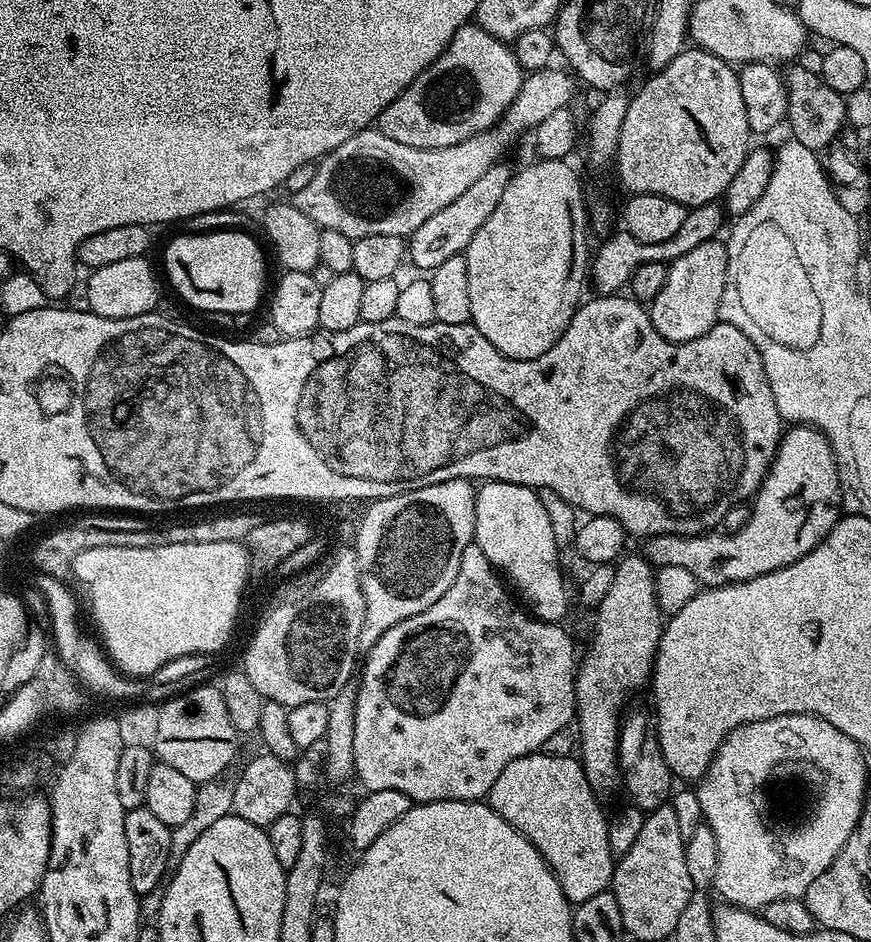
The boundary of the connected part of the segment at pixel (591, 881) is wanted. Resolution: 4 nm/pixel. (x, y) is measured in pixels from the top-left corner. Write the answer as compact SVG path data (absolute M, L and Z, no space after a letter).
M543 751L533 752L510 762L488 791L486 803L538 849L558 878L562 894L575 906L612 883L614 844L608 838L609 817L604 816L601 801L590 790L579 759L544 755Z

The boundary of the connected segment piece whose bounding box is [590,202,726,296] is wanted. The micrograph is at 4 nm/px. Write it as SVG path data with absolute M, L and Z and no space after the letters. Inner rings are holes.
M713 202L697 208L689 208L686 218L682 218L682 227L672 237L666 238L666 242L638 242L634 234L623 230L605 235L601 239L605 240L601 242L600 249L597 252L595 249L590 256L591 291L602 296L617 295L631 285L632 275L634 270L638 270L638 266L650 262L658 262L665 266L673 264L675 260L682 258L682 254L690 254L694 246L702 246L702 242L717 239L721 235L720 223L723 220L726 220L723 203Z

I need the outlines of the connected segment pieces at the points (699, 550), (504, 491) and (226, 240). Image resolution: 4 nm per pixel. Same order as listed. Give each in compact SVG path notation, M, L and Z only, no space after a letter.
M792 426L781 435L780 445L772 465L760 491L751 501L751 512L746 526L742 526L737 533L726 533L713 530L698 536L649 536L643 541L643 555L653 565L682 566L698 578L701 585L715 586L718 584L737 584L762 574L770 574L782 566L790 566L790 562L798 562L802 554L810 554L826 534L841 518L844 499L840 493L840 479L836 455L828 439L818 429L811 426Z
M501 480L481 483L476 488L474 542L518 596L520 591L519 599L531 615L551 624L563 621L568 612L568 592L564 589L564 576L560 573L562 550L554 542L550 517L546 514L546 506L542 506L537 489Z
M204 232L201 234L201 236L176 236L164 248L164 272L166 275L168 275L168 280L170 283L172 283L173 290L176 291L177 294L180 295L181 298L184 299L185 302L188 303L190 307L201 308L201 310L204 312L252 312L255 310L256 307L259 306L260 299L262 299L263 296L265 299L266 296L266 288L264 292L264 252L262 249L260 249L259 242L256 241L254 237L247 236L247 234L244 232Z

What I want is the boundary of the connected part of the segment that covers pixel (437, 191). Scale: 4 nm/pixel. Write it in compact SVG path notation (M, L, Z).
M554 67L529 71L499 122L454 146L406 146L406 142L386 138L375 126L363 128L315 165L314 178L294 195L296 208L319 228L338 230L338 234L346 234L352 241L371 238L373 234L411 236L426 218L450 206L454 198L482 178L490 166L501 163L504 151L522 132L531 133L554 110L569 105L573 77L563 67Z

